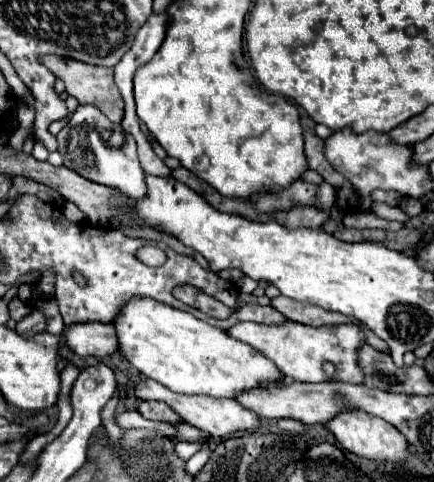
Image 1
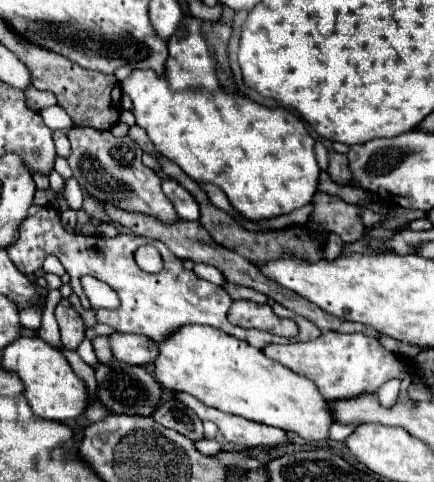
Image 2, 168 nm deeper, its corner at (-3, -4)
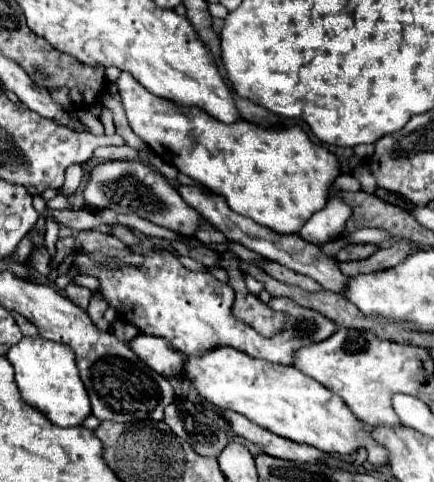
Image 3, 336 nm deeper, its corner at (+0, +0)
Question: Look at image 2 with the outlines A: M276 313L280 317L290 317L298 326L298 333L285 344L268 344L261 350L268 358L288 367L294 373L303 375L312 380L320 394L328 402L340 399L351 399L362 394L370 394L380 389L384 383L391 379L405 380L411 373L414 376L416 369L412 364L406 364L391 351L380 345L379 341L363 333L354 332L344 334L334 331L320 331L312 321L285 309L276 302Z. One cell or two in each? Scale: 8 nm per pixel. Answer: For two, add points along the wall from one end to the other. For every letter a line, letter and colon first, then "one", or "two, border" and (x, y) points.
A: two, border (322, 331), (316, 338), (304, 341), (291, 340)

